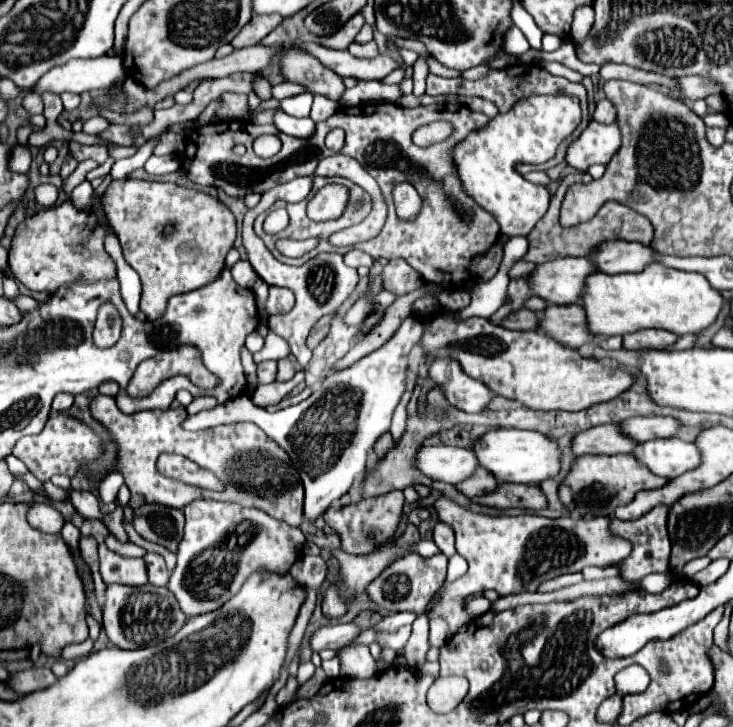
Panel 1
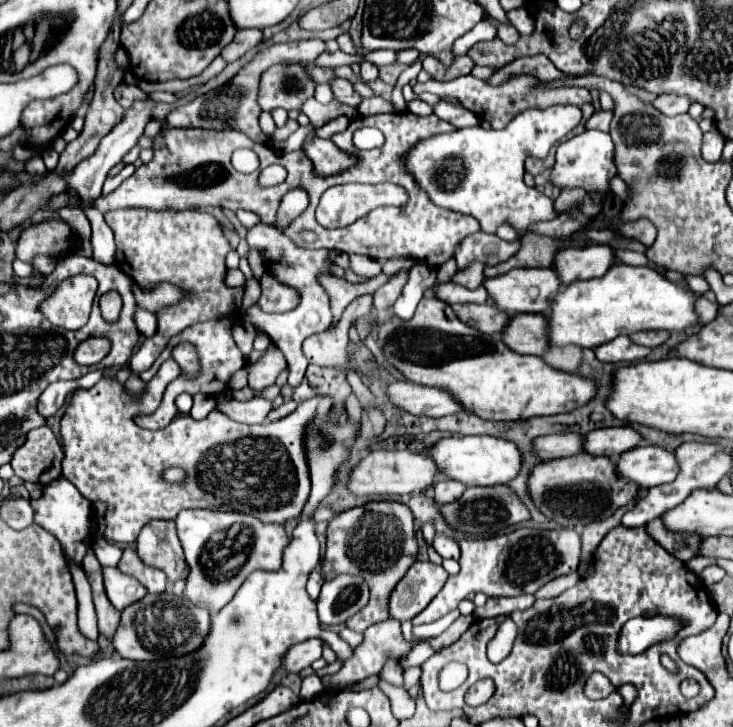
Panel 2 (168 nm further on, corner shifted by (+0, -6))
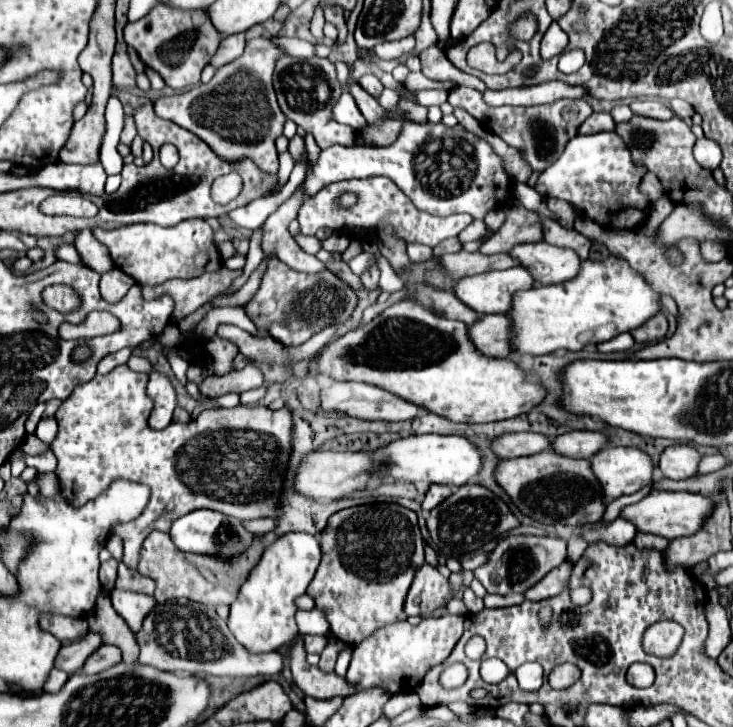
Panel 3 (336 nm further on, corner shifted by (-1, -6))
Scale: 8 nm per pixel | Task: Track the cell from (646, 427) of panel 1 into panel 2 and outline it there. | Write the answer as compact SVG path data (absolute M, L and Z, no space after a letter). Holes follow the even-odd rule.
M629 425L605 427L605 429L589 431L585 435L583 451L593 453L593 455L611 457L611 455L621 455L639 443L643 443L643 437Z

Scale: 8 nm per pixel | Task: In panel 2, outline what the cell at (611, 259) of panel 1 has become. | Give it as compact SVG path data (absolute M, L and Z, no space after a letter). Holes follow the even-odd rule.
M591 245L585 249L565 249L557 253L553 269L557 277L561 277L561 283L569 285L577 279L601 277L613 263L617 261L613 259L613 251L609 245Z

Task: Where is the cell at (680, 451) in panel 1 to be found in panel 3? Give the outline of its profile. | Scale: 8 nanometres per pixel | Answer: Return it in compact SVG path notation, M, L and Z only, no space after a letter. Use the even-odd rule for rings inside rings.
M610 447L596 453L592 459L594 475L602 481L606 503L616 497L632 495L652 483L654 463L648 453L638 447Z

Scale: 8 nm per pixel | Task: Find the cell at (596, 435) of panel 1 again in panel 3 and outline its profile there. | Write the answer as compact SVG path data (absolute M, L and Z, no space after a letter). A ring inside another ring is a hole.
M508 433L498 437L492 449L502 459L528 457L552 449L552 437L542 437L542 433Z

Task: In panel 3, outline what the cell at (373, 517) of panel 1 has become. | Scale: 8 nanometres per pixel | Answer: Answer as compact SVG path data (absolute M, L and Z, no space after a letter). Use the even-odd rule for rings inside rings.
M374 503L334 513L320 539L322 563L308 585L316 605L326 609L332 635L358 645L374 629L404 621L404 597L418 567L424 565L424 541L414 511L396 503Z

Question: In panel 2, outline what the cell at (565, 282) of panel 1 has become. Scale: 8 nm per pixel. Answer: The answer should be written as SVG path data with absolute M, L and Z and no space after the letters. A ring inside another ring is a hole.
M513 269L501 277L483 281L483 287L491 295L497 309L505 313L547 313L549 301L561 289L561 281L553 269Z

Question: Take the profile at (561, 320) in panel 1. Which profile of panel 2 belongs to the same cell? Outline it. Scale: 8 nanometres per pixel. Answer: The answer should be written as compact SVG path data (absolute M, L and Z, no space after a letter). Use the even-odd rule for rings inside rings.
M521 313L511 315L509 327L501 331L501 341L509 345L515 353L523 355L541 355L549 347L545 335L545 315Z

